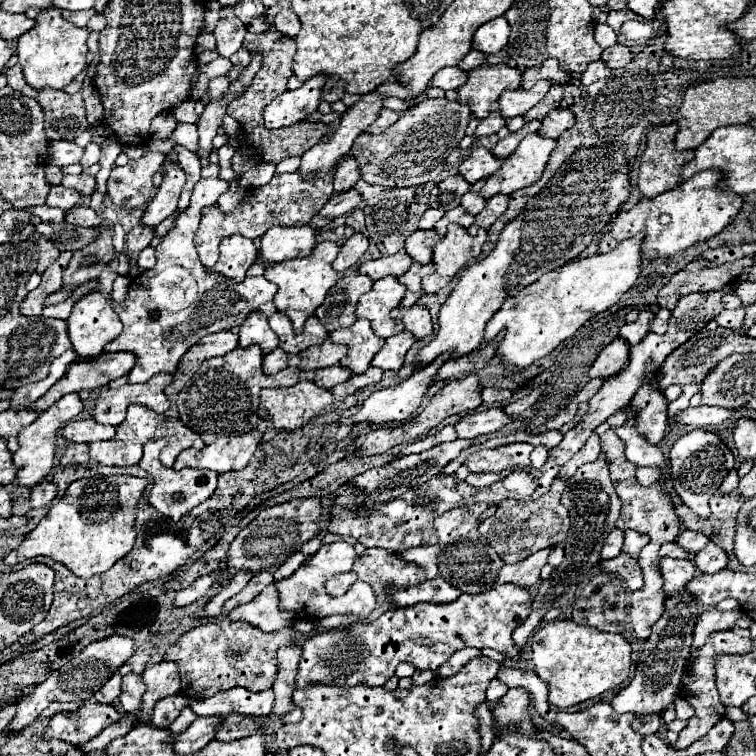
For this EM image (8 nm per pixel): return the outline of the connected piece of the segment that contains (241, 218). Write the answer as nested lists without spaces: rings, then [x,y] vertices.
[[[337,164],[334,165],[334,170],[330,174],[316,174],[316,178],[312,178],[310,182],[304,182],[298,172],[278,174],[266,186],[250,190],[246,196],[246,202],[232,214],[222,214],[218,208],[208,208],[202,214],[200,228],[196,232],[196,248],[200,254],[200,262],[206,268],[214,268],[214,264],[218,260],[218,244],[224,236],[244,234],[246,238],[254,240],[254,238],[262,236],[266,230],[270,230],[272,226],[304,226],[304,224],[308,224],[308,220],[312,216],[316,216],[318,210],[324,206],[324,202],[335,193],[333,179],[336,167]]]

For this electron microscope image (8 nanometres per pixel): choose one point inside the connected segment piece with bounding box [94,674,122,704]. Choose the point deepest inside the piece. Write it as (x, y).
(109, 692)

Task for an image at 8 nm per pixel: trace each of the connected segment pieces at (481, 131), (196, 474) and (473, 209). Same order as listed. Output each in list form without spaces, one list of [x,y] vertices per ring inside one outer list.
[[[494,106],[494,108],[492,108],[492,112],[490,112],[490,116],[480,120],[480,124],[478,124],[478,128],[476,128],[476,138],[492,136],[492,134],[496,134],[504,124],[506,124],[506,122],[504,122],[504,118],[500,116],[498,106]]]
[[[150,440],[144,444],[144,456],[142,460],[138,462],[140,468],[144,468],[152,478],[152,488],[150,488],[150,494],[148,494],[148,500],[150,504],[164,516],[172,518],[172,520],[180,520],[186,512],[190,512],[194,506],[202,504],[206,498],[210,498],[216,490],[216,478],[218,474],[212,472],[212,470],[194,470],[194,468],[184,468],[184,470],[174,470],[174,468],[166,468],[160,464],[158,456],[164,448],[164,440]]]
[[[478,180],[476,184],[472,184],[472,188],[462,196],[462,206],[470,212],[470,214],[480,214],[486,206],[486,200],[480,196],[480,188],[484,186],[484,180]]]

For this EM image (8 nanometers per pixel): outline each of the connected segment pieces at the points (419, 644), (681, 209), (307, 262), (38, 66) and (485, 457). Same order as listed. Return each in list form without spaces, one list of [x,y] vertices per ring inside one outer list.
[[[502,584],[482,594],[460,594],[458,600],[448,604],[414,604],[398,610],[390,610],[382,614],[374,622],[358,622],[346,630],[328,630],[316,636],[310,636],[304,642],[304,652],[300,660],[300,674],[296,678],[298,688],[310,682],[322,684],[340,684],[340,686],[354,686],[354,684],[368,684],[368,686],[384,686],[384,682],[394,674],[400,662],[410,662],[416,670],[438,670],[450,656],[466,646],[472,648],[494,648],[506,658],[514,658],[520,654],[520,648],[512,642],[512,632],[528,618],[532,610],[532,594],[526,588],[518,588],[514,584]]]
[[[700,172],[698,176],[686,180],[682,186],[676,186],[674,190],[662,192],[654,198],[644,198],[628,212],[618,212],[612,220],[614,228],[606,232],[598,242],[598,252],[610,252],[616,244],[636,236],[638,232],[644,232],[642,258],[646,260],[668,258],[698,242],[706,242],[708,238],[722,232],[736,218],[742,206],[740,196],[718,190],[718,180],[718,172]]]
[[[326,240],[326,242],[318,242],[314,246],[312,254],[306,258],[296,258],[296,260],[290,260],[284,264],[274,264],[274,266],[266,268],[266,272],[264,272],[266,280],[270,280],[278,286],[274,304],[280,312],[284,312],[292,320],[294,332],[302,332],[306,318],[314,314],[314,310],[324,302],[326,292],[336,284],[338,274],[332,268],[332,260],[338,256],[338,250],[340,250],[340,246],[336,242]]]
[[[46,8],[38,14],[36,26],[18,38],[18,58],[26,82],[36,88],[54,88],[62,90],[68,86],[84,68],[86,68],[86,38],[88,28],[78,28],[72,22],[64,20],[58,8]]]
[[[508,444],[494,450],[478,450],[466,458],[472,472],[502,472],[506,468],[528,468],[532,444]]]

